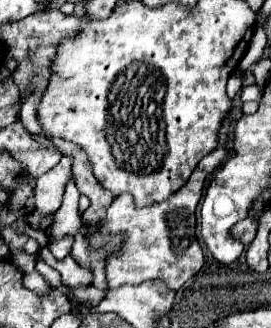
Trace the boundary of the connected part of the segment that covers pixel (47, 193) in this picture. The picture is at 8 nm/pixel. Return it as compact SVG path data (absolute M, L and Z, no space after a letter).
M61 158L57 166L36 179L34 196L36 198L34 210L29 214L27 222L35 226L43 214L55 214L61 206L63 188L67 180L71 180L71 158Z

